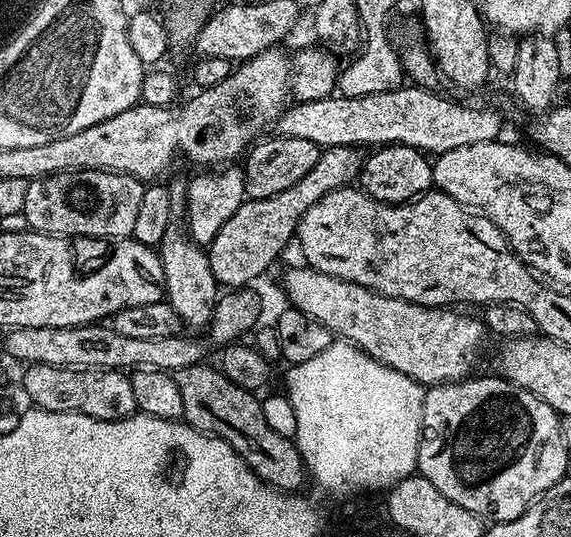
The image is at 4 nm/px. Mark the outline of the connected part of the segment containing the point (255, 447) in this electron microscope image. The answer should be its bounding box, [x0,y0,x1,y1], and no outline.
[176,364,304,492]

